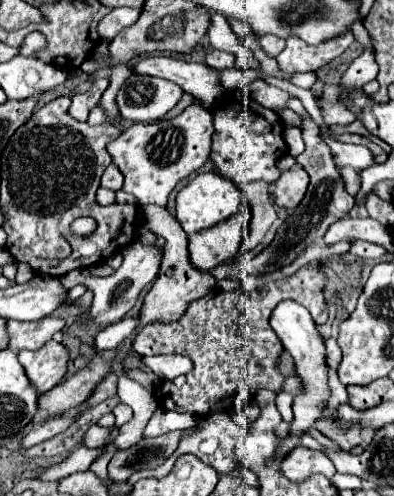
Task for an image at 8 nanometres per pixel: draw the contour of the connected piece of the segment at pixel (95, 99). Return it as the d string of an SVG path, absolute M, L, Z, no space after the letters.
M94 80L92 90L72 96L72 104L70 104L70 110L68 110L70 116L76 118L78 122L86 122L90 110L100 102L106 88L108 88L108 80Z

